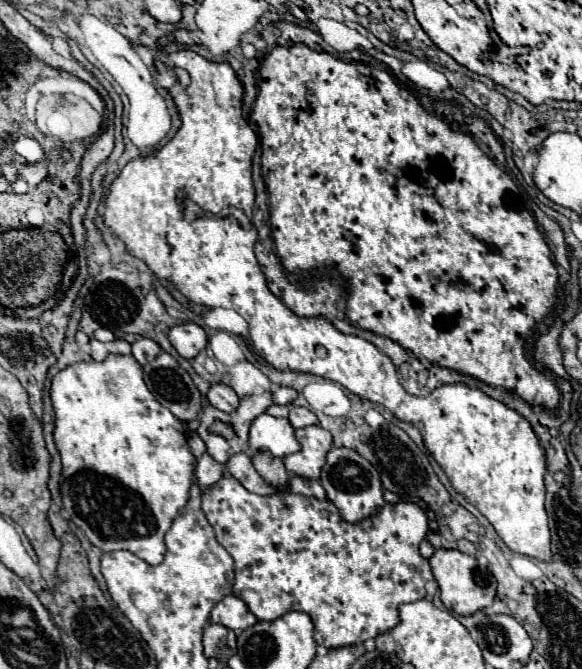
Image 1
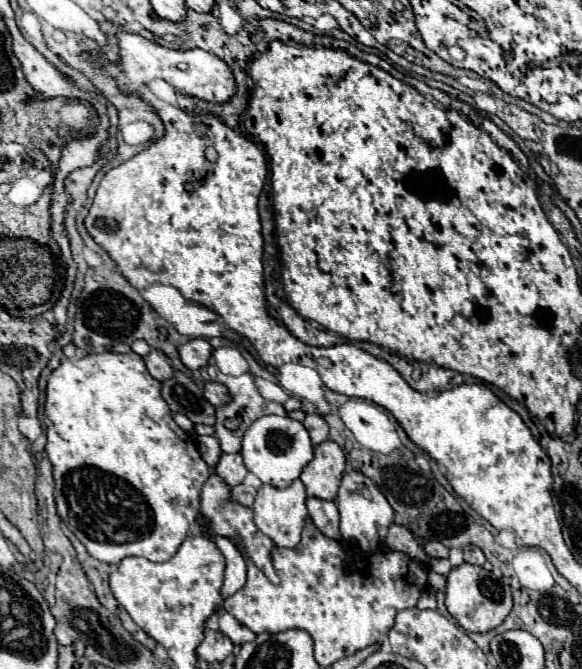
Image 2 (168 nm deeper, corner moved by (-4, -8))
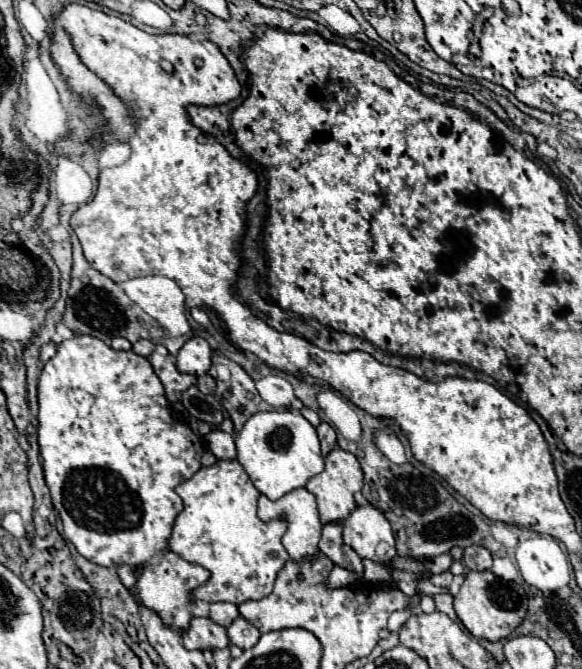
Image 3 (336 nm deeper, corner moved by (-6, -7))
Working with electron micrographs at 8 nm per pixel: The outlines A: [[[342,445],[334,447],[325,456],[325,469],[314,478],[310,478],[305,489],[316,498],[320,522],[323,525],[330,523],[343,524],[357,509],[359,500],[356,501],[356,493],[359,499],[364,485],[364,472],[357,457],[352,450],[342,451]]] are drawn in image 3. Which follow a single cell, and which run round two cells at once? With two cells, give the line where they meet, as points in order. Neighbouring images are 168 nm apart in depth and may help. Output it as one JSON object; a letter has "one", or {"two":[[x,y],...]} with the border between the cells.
{"A":"one"}

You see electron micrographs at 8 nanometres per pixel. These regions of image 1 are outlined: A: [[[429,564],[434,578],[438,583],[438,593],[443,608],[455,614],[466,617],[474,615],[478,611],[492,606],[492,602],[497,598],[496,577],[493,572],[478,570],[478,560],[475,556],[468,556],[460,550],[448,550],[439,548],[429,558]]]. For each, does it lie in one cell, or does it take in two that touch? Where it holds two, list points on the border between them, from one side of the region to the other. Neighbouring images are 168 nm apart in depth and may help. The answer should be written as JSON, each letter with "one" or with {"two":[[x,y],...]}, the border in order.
{"A":"one"}

